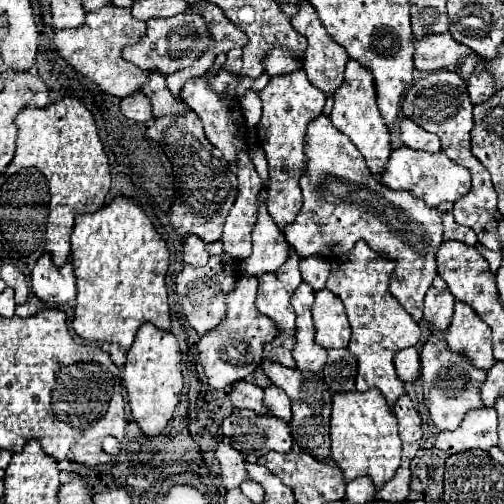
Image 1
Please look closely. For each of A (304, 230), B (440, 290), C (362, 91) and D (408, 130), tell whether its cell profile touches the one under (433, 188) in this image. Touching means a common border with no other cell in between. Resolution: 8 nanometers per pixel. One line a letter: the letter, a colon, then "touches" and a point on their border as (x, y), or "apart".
A: touches (409, 192)
B: apart
C: touches (386, 162)
D: touches (422, 150)

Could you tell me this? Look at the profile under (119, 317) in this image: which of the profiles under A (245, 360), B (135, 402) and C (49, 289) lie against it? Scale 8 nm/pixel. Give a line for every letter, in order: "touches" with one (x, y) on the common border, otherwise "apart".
A: apart
B: touches (141, 327)
C: touches (75, 279)

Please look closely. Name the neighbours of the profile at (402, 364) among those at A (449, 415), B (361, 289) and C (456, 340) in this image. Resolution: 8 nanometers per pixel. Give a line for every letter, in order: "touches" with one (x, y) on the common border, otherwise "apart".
A: touches (420, 364)
B: touches (394, 364)
C: apart

